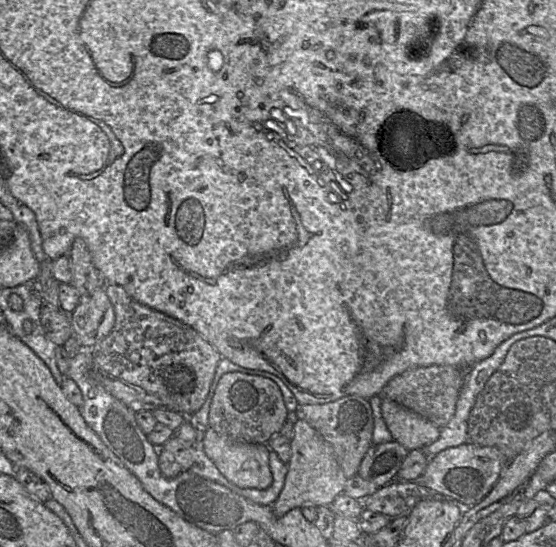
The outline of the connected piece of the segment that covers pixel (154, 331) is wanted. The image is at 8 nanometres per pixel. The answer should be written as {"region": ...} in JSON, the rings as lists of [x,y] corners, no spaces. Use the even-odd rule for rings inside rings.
{"region":[[[105,285],[114,308],[112,331],[92,348],[96,368],[159,397],[172,410],[189,417],[204,404],[220,353],[197,331],[130,297],[120,285]]]}

